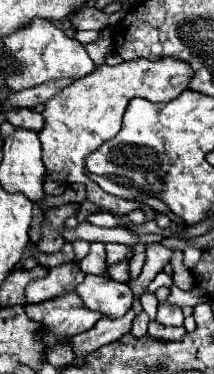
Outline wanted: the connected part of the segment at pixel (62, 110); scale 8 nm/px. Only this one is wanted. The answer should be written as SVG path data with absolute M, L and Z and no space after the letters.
M162 58L156 62L132 60L118 66L100 66L92 74L76 80L68 88L52 96L42 112L44 128L40 130L42 142L42 162L46 166L46 180L58 180L64 184L84 184L86 198L98 206L98 212L128 214L136 208L144 208L140 202L130 202L112 194L106 194L96 182L86 176L86 158L98 150L108 138L114 138L120 130L122 114L128 102L142 96L152 102L168 102L180 96L188 88L188 78L192 68L186 62L176 62L174 58Z

